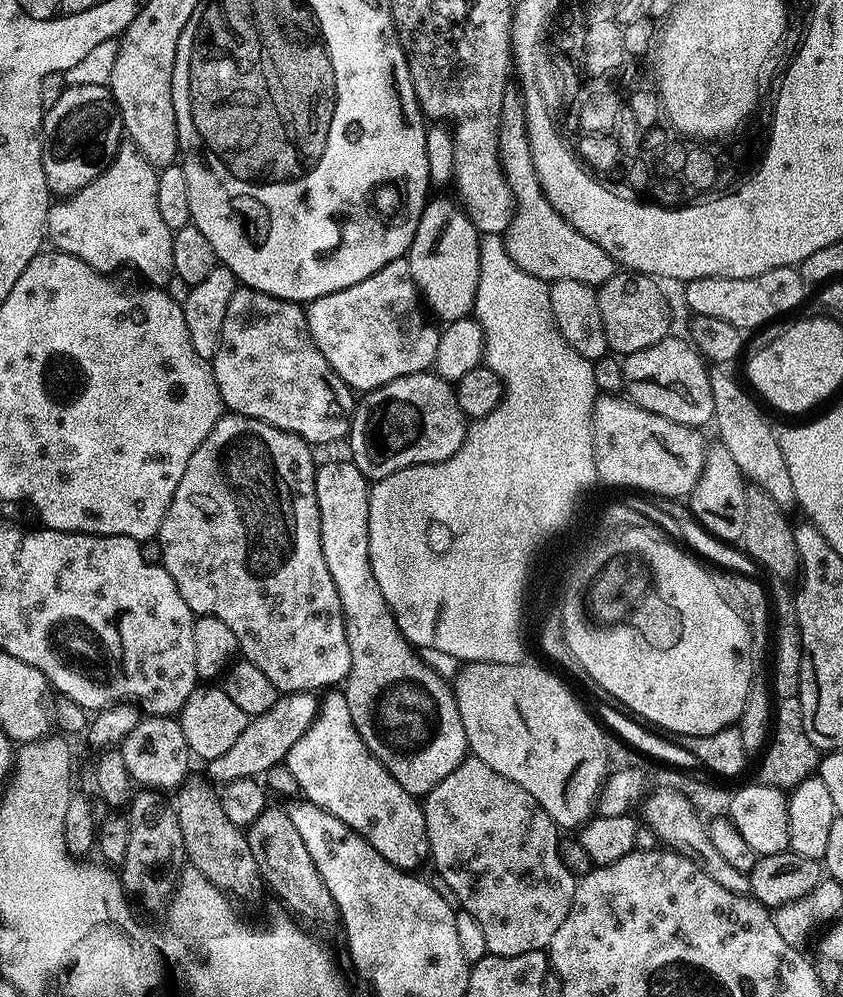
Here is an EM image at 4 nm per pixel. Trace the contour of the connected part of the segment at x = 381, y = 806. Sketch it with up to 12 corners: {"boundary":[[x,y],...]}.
{"boundary":[[328,690],[286,761],[299,795],[397,868],[429,859],[421,801]]}

